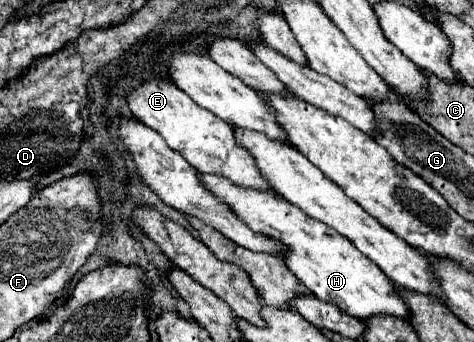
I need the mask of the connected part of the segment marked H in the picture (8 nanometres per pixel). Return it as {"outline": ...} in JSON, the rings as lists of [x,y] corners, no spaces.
{"outline":[[[198,174],[198,178],[204,184],[204,188],[210,190],[220,202],[230,206],[234,214],[254,234],[274,238],[286,248],[282,256],[286,268],[316,298],[336,304],[342,312],[348,312],[348,316],[356,316],[360,320],[368,316],[376,316],[376,314],[408,318],[408,308],[402,304],[392,282],[384,276],[384,272],[376,264],[372,264],[366,256],[356,252],[356,248],[352,248],[352,244],[348,244],[344,236],[340,236],[338,232],[332,232],[332,228],[328,228],[326,224],[320,224],[318,220],[304,216],[300,208],[288,204],[286,200],[280,200],[270,190],[244,188],[216,174]]]}

